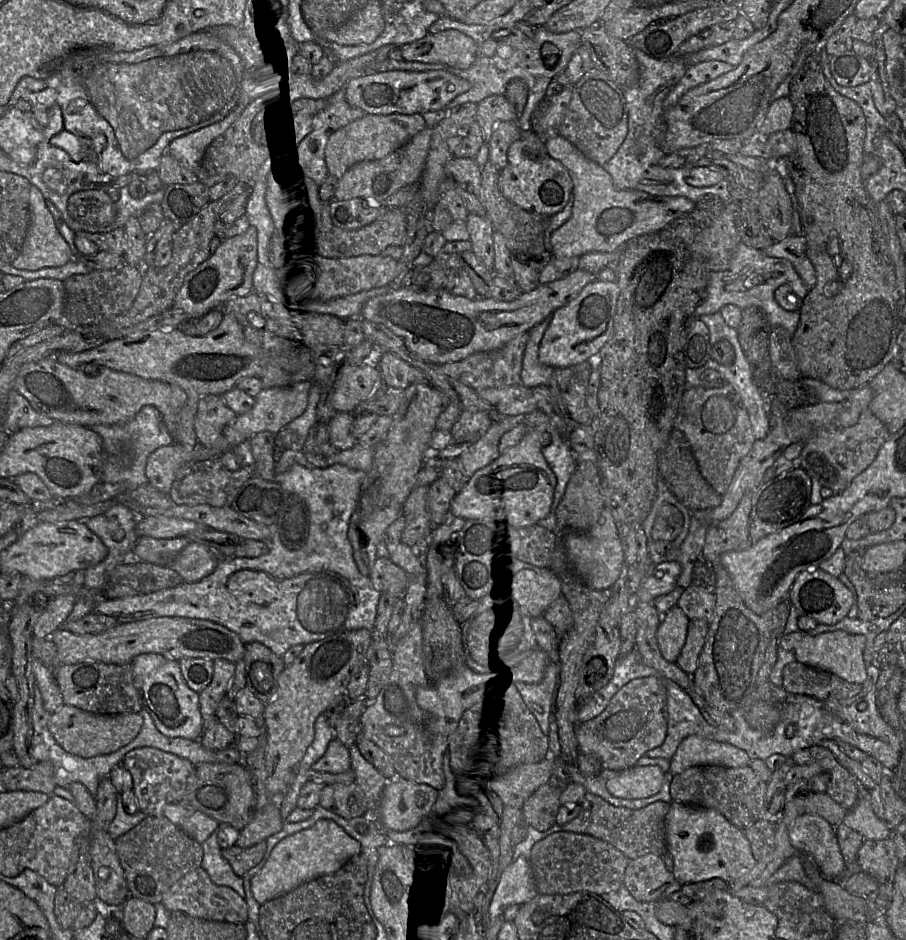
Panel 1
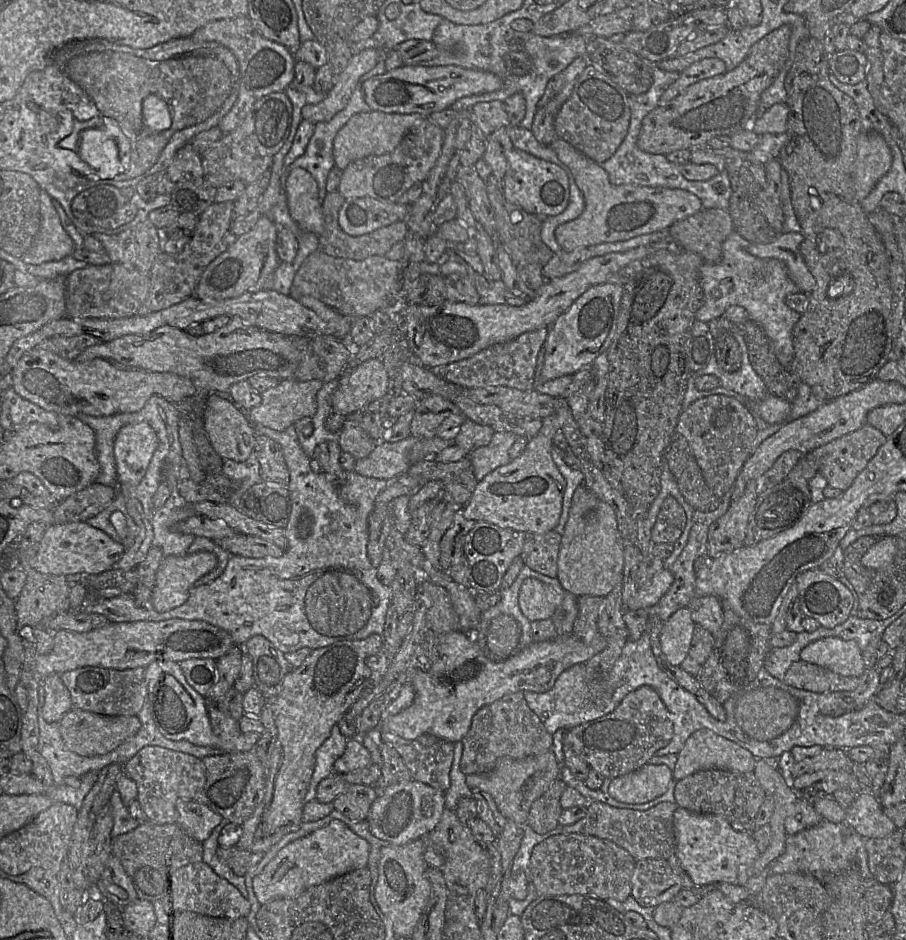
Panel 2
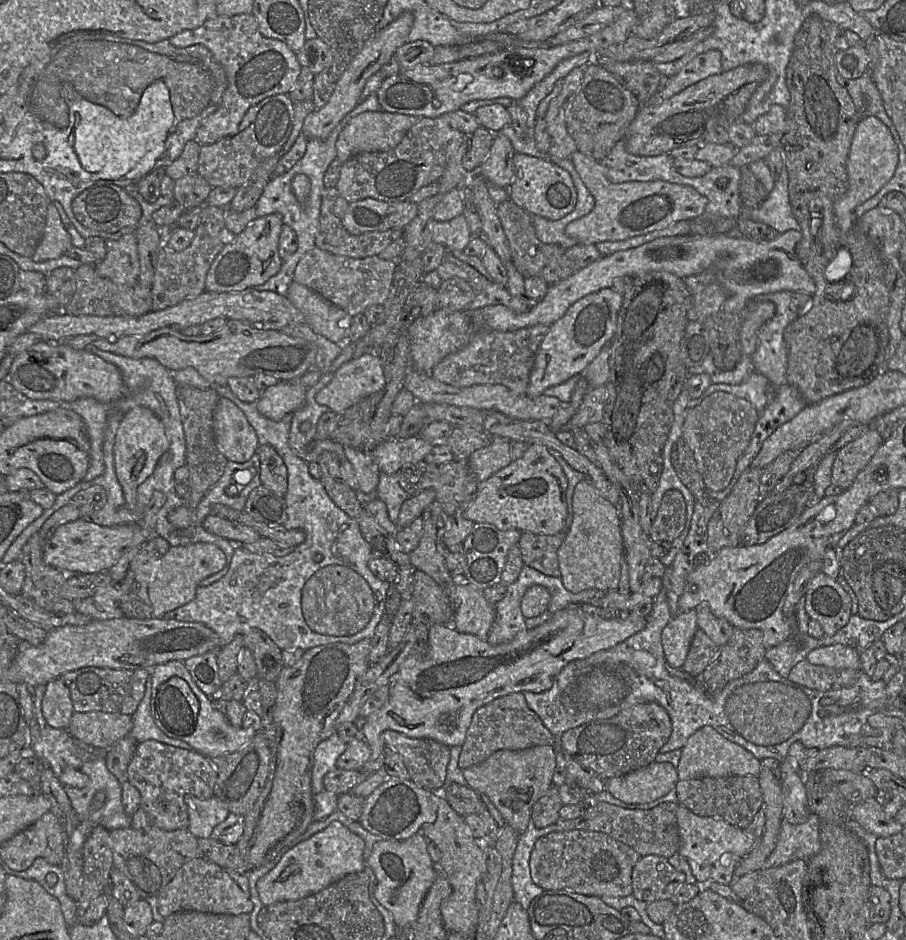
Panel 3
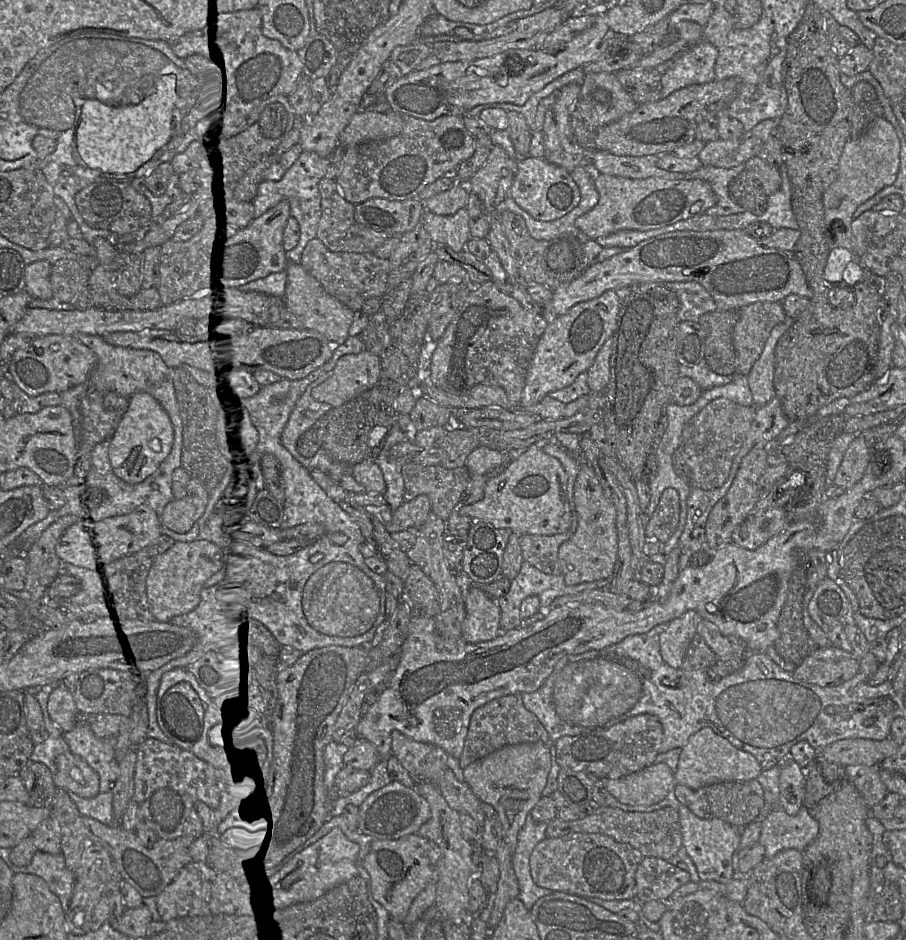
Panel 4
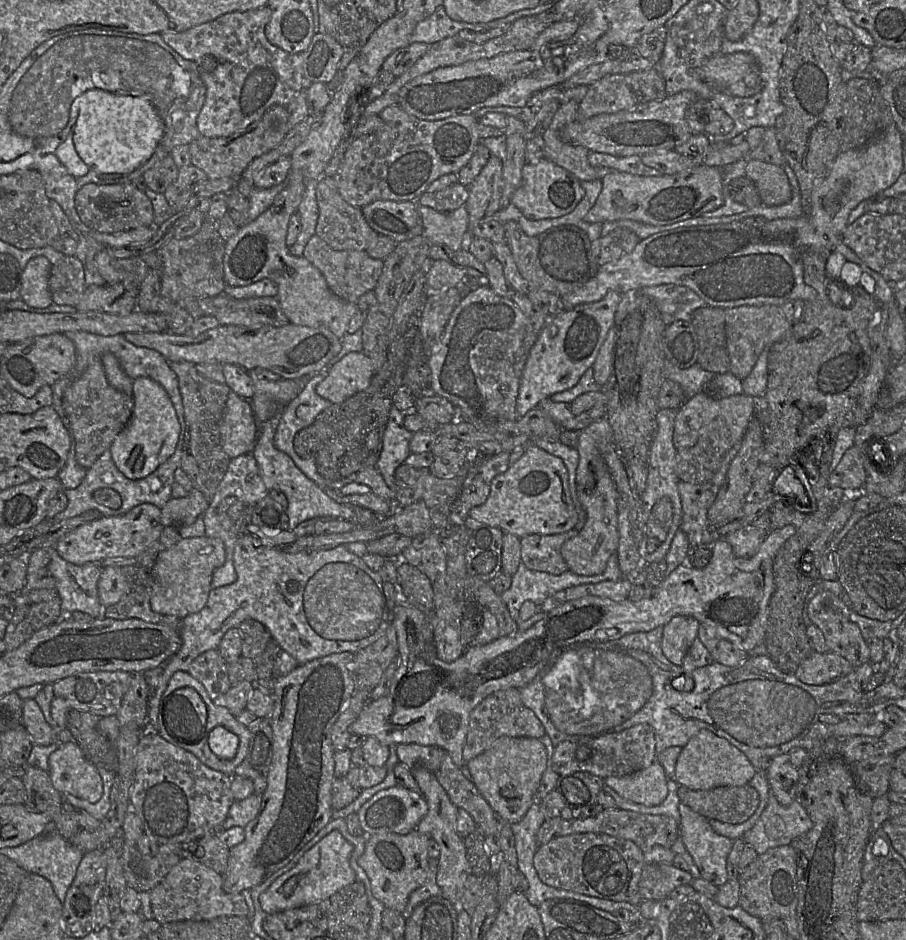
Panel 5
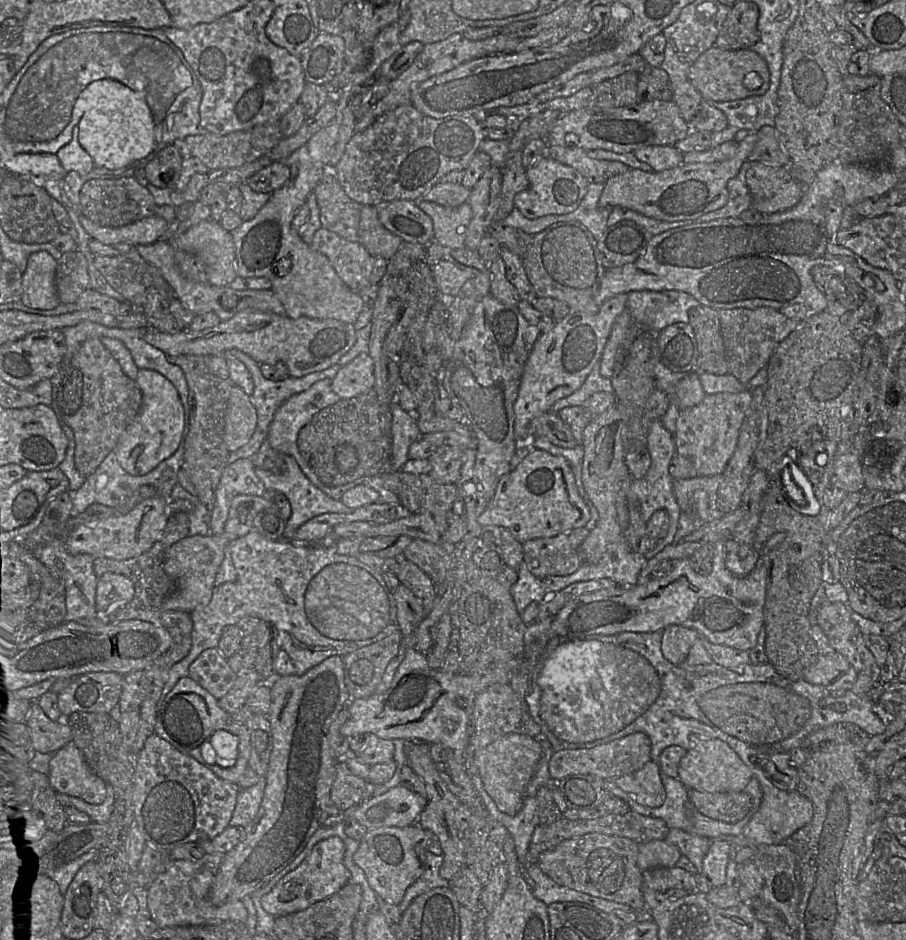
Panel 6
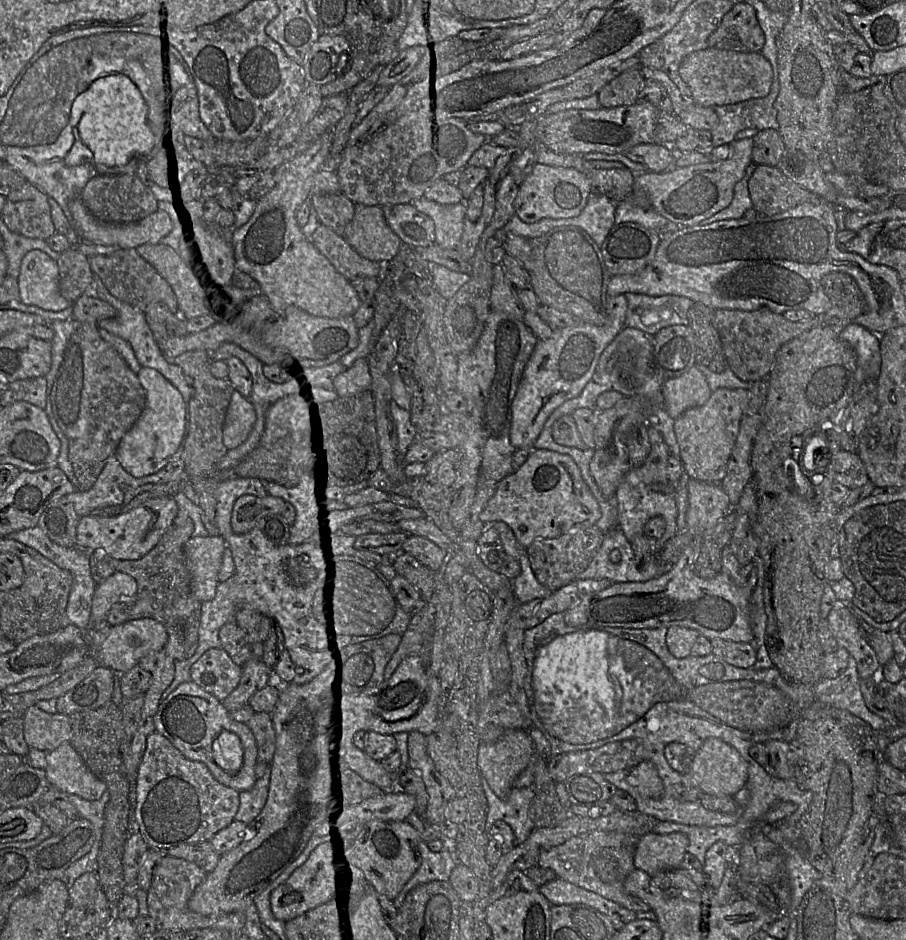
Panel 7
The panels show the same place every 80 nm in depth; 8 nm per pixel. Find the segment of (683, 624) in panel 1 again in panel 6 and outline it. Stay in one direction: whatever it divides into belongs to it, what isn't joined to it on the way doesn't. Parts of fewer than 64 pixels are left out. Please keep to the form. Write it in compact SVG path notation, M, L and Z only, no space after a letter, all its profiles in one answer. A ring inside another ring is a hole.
M670 625L663 629L662 654L672 664L679 665L685 661L690 648L699 638L699 633L692 628Z

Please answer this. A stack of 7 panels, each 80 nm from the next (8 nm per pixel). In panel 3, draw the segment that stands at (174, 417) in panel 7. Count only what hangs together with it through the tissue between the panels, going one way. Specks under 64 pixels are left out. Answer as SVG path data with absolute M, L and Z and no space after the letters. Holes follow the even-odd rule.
M136 406L124 414L115 435L113 454L115 472L128 510L136 510L138 486L153 473L158 460L168 448L164 424L149 408Z

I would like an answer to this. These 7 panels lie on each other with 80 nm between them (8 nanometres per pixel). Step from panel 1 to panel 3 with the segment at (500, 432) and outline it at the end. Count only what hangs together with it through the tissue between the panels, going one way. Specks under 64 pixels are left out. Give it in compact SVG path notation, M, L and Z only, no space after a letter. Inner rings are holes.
M492 436L490 443L472 452L468 457L468 465L478 482L509 465L512 461L510 448L512 441Z

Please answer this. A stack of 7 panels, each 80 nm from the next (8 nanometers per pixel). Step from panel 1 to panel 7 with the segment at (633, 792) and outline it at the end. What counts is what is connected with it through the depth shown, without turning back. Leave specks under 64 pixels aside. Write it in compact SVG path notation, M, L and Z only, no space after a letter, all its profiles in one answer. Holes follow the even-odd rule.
M642 760L630 769L625 780L643 798L659 799L664 792L662 779L654 764L649 760Z

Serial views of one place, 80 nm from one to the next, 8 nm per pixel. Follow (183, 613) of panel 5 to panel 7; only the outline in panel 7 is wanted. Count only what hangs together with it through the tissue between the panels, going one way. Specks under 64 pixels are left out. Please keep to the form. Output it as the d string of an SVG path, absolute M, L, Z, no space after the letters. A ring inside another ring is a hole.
M221 535L191 537L184 546L190 588L201 602L215 597L226 541Z

